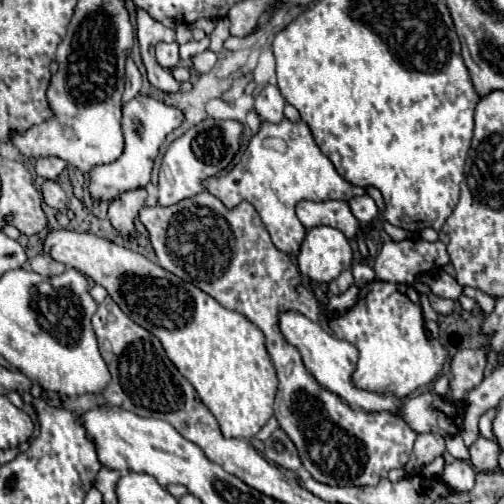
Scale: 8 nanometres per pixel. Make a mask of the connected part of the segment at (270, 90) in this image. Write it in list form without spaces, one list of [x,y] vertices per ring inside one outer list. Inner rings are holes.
[[[267,84],[257,96],[255,96],[255,112],[259,114],[261,122],[271,122],[271,124],[279,124],[285,116],[283,116],[283,108],[285,108],[285,98],[281,96],[277,86]]]

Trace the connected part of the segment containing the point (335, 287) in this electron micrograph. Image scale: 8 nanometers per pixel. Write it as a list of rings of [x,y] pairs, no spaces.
[[[345,270],[337,279],[331,280],[327,286],[329,286],[331,294],[341,294],[341,292],[345,292],[353,283],[354,278],[351,270]]]

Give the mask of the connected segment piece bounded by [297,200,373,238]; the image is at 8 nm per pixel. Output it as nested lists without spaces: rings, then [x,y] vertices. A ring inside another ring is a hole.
[[[303,200],[297,204],[297,216],[299,222],[309,230],[311,226],[333,226],[339,228],[347,238],[357,238],[361,230],[371,232],[373,226],[361,228],[359,220],[351,214],[349,204],[343,200],[327,200],[327,202],[309,202]]]

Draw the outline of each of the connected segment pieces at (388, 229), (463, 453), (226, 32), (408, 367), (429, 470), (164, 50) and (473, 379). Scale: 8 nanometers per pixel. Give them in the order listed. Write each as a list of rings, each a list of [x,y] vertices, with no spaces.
[[[381,219],[381,220],[382,220],[382,224],[383,224],[383,229],[391,237],[392,240],[399,242],[403,239],[410,237],[410,233],[408,233],[407,231],[405,231],[401,228],[397,228],[393,225],[389,224],[388,222],[385,222],[385,220],[383,220],[383,219]]]
[[[459,434],[447,436],[447,438],[445,438],[445,444],[447,444],[447,452],[449,452],[453,458],[459,458],[459,460],[467,460],[467,458],[469,458],[469,450],[467,450],[467,446],[463,444],[463,438],[461,438]]]
[[[228,17],[219,18],[214,31],[209,36],[209,49],[215,53],[223,50],[224,42],[230,36],[230,21]]]
[[[381,280],[365,284],[357,304],[331,316],[329,328],[337,338],[351,342],[359,350],[359,360],[351,376],[353,384],[375,394],[385,394],[385,390],[389,390],[391,394],[405,398],[417,388],[431,384],[447,358],[447,350],[439,340],[427,336],[419,292],[407,284],[389,284]]]
[[[439,456],[423,468],[423,476],[439,476],[443,472],[443,468],[445,468],[445,460],[443,460],[443,456]]]
[[[159,42],[155,46],[155,52],[157,52],[157,62],[163,66],[163,68],[175,68],[179,64],[179,44],[177,42]]]
[[[479,348],[479,350],[459,350],[453,358],[451,358],[451,380],[449,380],[449,400],[453,402],[463,402],[465,396],[481,384],[483,380],[483,370],[485,370],[485,350],[489,348]]]

